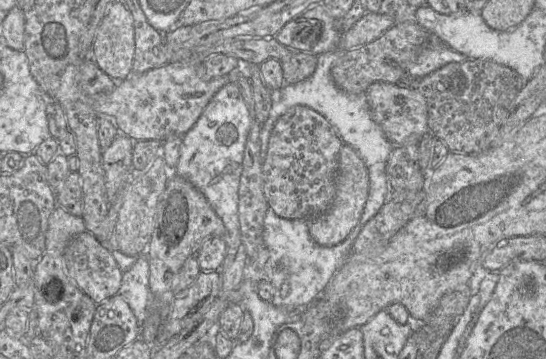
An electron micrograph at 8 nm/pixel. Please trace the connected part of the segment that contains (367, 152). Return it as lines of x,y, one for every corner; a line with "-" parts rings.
336,49
318,55
314,73
306,80
295,84
284,84
278,90
271,90
272,106
268,119
261,125
260,131
260,161
266,150
266,132
273,129
275,122
291,107
302,105
309,107
323,115
336,129
342,141
354,148
364,161
369,175
369,190
359,224
366,224
382,208
390,196
390,186
386,174
386,163
393,150
381,127
375,123
370,114
366,93
358,95
348,94
335,85
331,68
337,58
345,52

